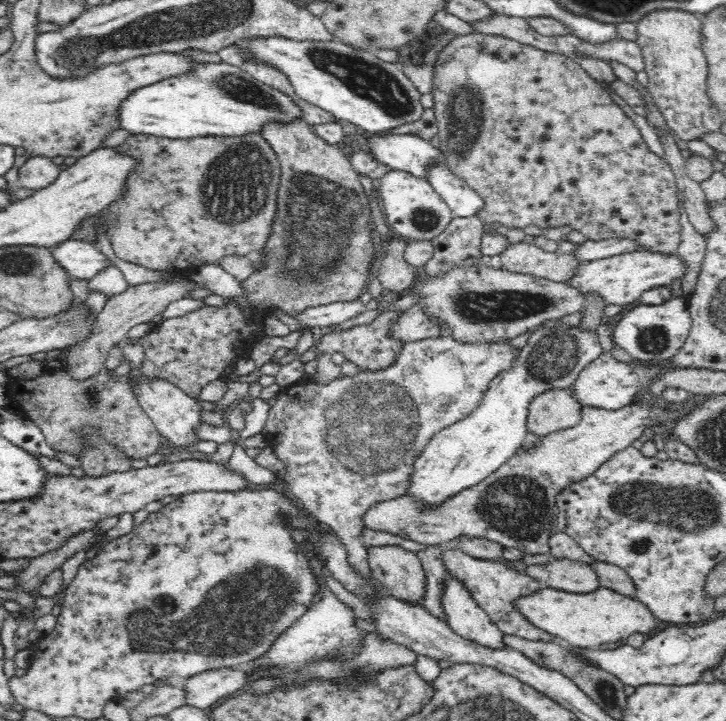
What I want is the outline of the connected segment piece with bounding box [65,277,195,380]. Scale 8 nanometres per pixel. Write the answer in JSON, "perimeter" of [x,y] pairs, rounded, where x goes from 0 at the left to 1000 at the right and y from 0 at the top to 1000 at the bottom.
{"perimeter":[[[255,384],[236,387],[231,390],[218,390],[208,393],[198,393],[194,395],[178,395],[178,398],[165,408],[153,411],[146,417],[140,431],[135,436],[124,463],[105,474],[102,480],[92,484],[94,517],[107,527],[117,527],[117,524],[129,523],[138,517],[143,509],[145,499],[149,494],[149,487],[157,479],[169,480],[178,473],[176,459],[187,449],[194,447],[207,447],[215,437],[240,416],[251,413],[262,399],[267,399],[269,394],[258,388]]]}

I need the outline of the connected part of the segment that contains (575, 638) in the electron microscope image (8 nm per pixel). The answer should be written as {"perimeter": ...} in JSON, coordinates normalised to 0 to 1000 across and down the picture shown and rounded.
{"perimeter":[[[747,811],[738,821],[705,832],[705,839],[738,871],[784,890],[788,899],[821,900],[828,893],[865,886],[872,878],[902,875],[910,865],[877,829],[851,824],[835,814],[799,824]]]}

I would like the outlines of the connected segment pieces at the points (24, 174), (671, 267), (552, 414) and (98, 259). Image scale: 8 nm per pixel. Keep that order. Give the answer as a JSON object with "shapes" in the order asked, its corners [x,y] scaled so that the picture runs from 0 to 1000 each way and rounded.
{"shapes":[[[[41,218],[26,234],[22,258],[55,264],[70,257],[84,240],[83,233],[65,218]]],[[[868,348],[862,352],[842,355],[840,358],[809,362],[798,369],[784,395],[799,405],[822,405],[836,422],[868,422],[884,411],[891,402],[908,397],[921,397],[928,388],[939,388],[948,377],[949,369],[930,352],[915,352],[898,348]]],[[[791,535],[755,541],[729,563],[727,598],[749,606],[769,596],[795,591],[804,564],[791,545]]],[[[92,330],[74,344],[74,358],[99,386],[123,390],[149,370],[161,370],[140,348],[116,334]]]]}

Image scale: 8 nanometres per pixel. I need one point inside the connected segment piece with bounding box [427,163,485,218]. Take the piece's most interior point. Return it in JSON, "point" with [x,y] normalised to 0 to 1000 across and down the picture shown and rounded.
{"point":[639,279]}

